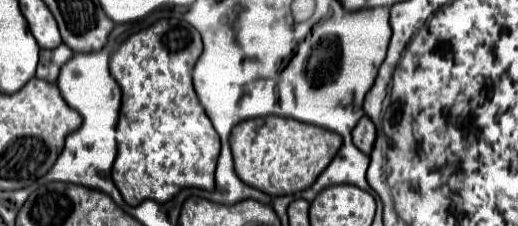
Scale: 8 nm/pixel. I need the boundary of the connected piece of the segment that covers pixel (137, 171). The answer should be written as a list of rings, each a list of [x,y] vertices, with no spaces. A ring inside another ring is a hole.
[[[160,19],[148,29],[130,35],[110,57],[110,73],[122,89],[122,109],[116,125],[118,157],[112,167],[112,179],[124,201],[132,207],[144,199],[164,203],[184,187],[214,189],[214,169],[220,153],[220,137],[212,127],[204,107],[192,89],[192,67],[202,53],[200,33],[180,19]]]

